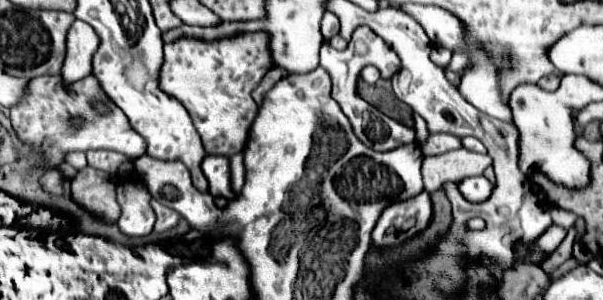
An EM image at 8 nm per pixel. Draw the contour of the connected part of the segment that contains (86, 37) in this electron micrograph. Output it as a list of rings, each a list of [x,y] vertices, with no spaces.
[[[83,20],[73,22],[67,36],[69,56],[61,70],[65,84],[71,84],[91,74],[91,58],[93,58],[93,52],[99,48],[99,42],[101,40],[97,38],[97,32],[89,24],[85,24]]]

